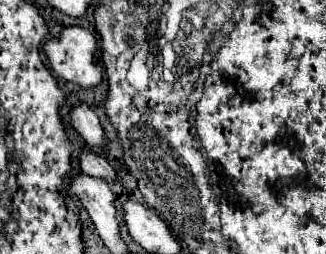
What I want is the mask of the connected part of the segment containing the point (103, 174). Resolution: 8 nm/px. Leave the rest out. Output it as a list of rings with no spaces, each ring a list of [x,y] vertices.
[[[84,152],[80,156],[80,166],[82,166],[82,170],[84,170],[86,176],[102,178],[106,182],[116,182],[116,170],[104,158],[98,158],[92,152]]]

